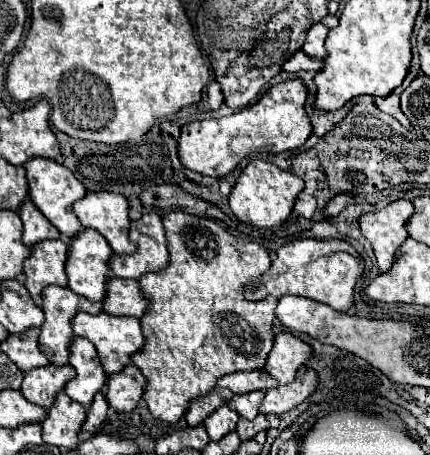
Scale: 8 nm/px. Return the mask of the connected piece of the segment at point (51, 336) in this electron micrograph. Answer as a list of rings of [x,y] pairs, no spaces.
[[[48,285],[42,291],[42,311],[44,311],[44,325],[40,327],[40,337],[38,337],[38,345],[40,351],[46,355],[46,359],[54,365],[66,365],[68,363],[68,345],[72,339],[72,327],[70,327],[70,319],[78,313],[78,311],[86,311],[90,315],[98,315],[102,311],[100,303],[92,303],[88,299],[84,299],[82,295],[70,291],[68,287],[58,287],[58,285]]]

